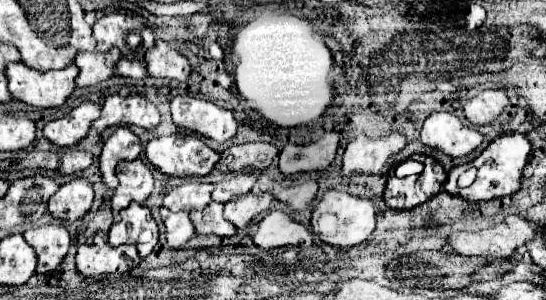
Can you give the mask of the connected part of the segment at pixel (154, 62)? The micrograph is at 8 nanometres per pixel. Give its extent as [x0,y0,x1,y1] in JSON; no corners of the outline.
[146,40,192,82]

